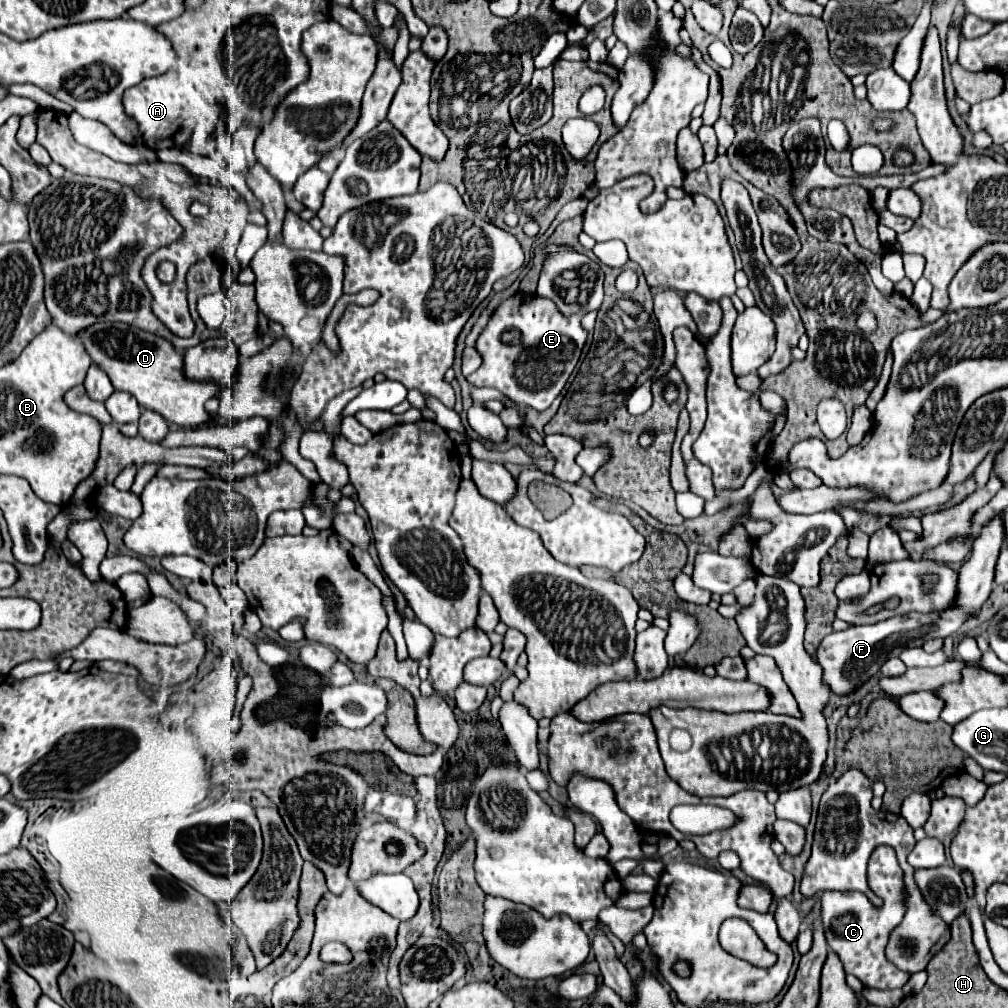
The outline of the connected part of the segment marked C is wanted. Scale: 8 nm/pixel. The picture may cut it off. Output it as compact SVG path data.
M824 892L820 896L820 904L822 904L820 910L826 942L830 950L834 950L840 956L846 974L856 976L866 988L878 988L878 990L894 990L906 984L908 974L898 970L884 958L888 932L906 914L906 904L900 896L896 900L886 902L882 908L874 908L862 892Z

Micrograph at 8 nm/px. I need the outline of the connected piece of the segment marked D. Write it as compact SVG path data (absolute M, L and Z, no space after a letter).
M96 322L76 334L76 340L84 344L92 364L98 364L108 376L114 390L132 394L142 408L158 412L168 422L194 428L210 420L204 402L216 396L218 386L212 382L190 382L182 376L182 354L166 340L150 336L148 332L122 322Z

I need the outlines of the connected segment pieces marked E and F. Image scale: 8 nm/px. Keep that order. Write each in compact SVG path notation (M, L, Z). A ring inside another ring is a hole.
M516 292L498 304L486 328L478 336L476 350L484 364L466 380L478 388L496 388L522 408L544 412L568 382L584 348L586 336L588 334L580 326L580 316L566 318L558 312L552 300ZM540 368L550 376L550 386L536 376L534 370Z
M996 516L992 522L986 524L986 528L978 534L978 538L972 542L972 554L970 560L966 560L958 570L958 584L956 584L956 596L952 604L942 612L932 612L930 616L918 616L918 612L910 612L904 616L894 616L878 624L870 626L852 626L842 632L828 634L816 654L816 660L828 672L828 686L836 690L836 694L852 692L856 686L866 682L870 676L876 676L880 672L880 666L890 658L890 654L900 656L904 648L922 646L926 640L932 638L946 638L960 630L960 626L978 614L980 606L986 602L986 598L992 592L992 580L994 580L994 566L996 558L1000 554L1000 546L1004 540L1002 520Z

